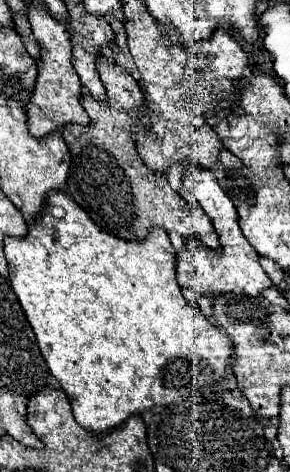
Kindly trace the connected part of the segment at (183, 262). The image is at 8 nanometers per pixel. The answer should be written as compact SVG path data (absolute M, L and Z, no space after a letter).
M186 163L184 175L182 175L182 185L200 203L200 207L210 217L210 221L212 221L212 225L214 225L214 229L218 233L220 251L214 251L214 249L206 247L196 237L186 239L184 251L178 253L178 257L176 257L178 259L178 263L176 263L176 275L178 275L180 287L182 289L192 287L192 289L196 289L200 293L208 293L208 295L230 293L230 291L244 293L244 295L252 295L252 297L260 295L262 289L266 289L266 287L272 285L272 281L264 273L264 269L260 267L256 249L242 235L240 225L238 225L236 209L234 209L230 197L218 185L214 173L210 169L204 169L204 167L196 165L196 163Z

